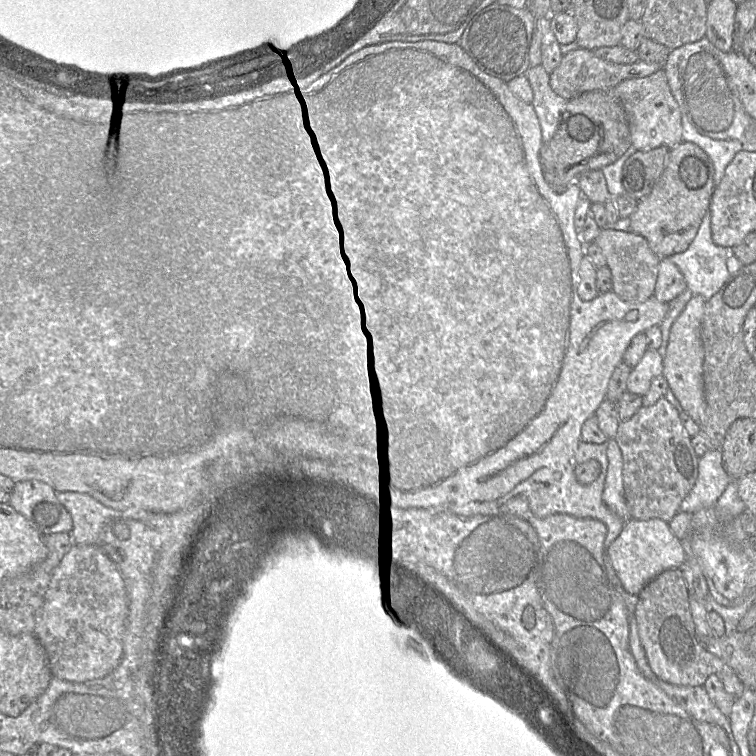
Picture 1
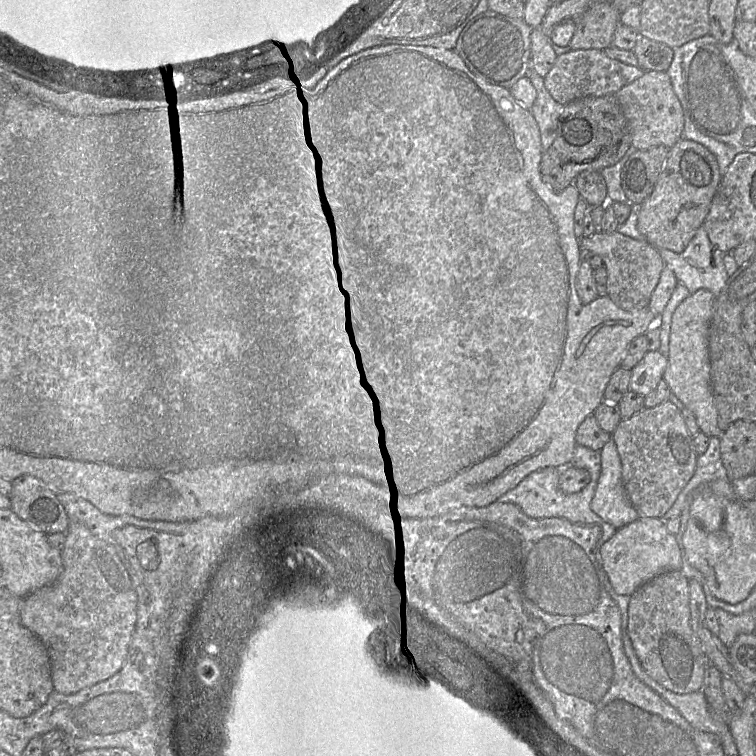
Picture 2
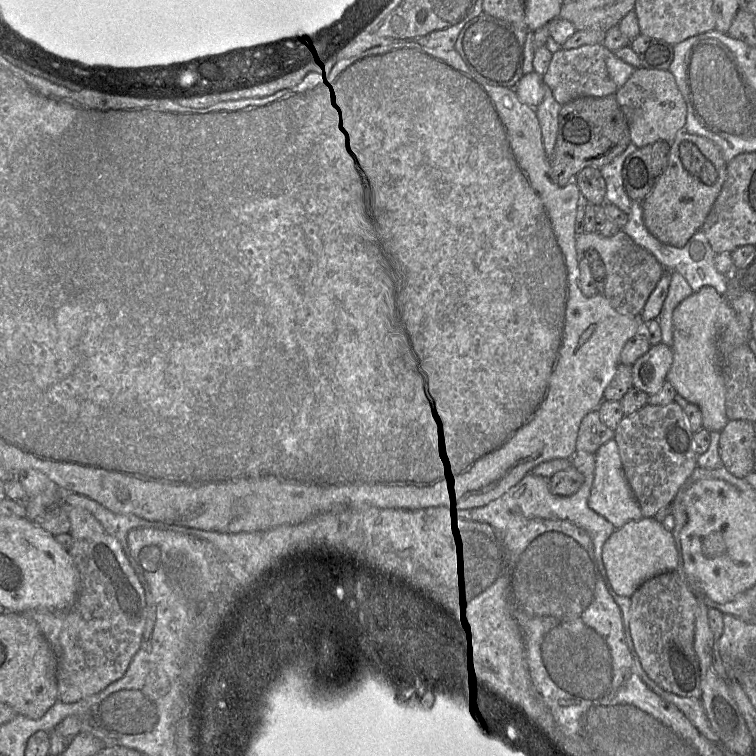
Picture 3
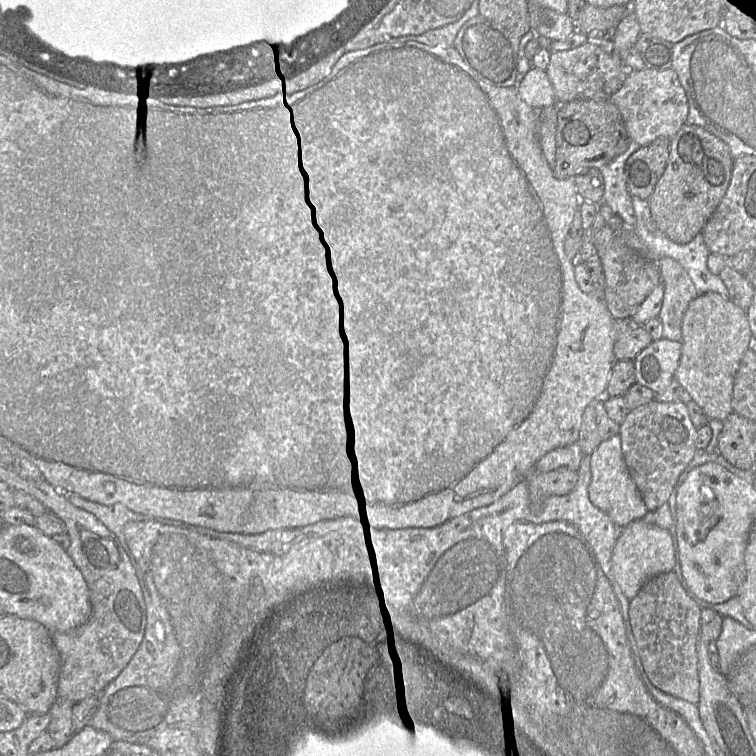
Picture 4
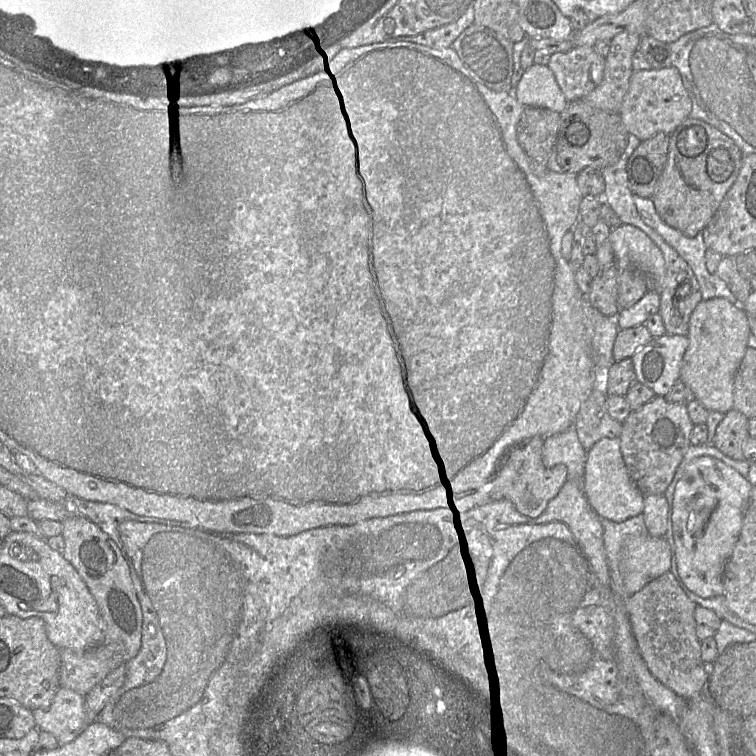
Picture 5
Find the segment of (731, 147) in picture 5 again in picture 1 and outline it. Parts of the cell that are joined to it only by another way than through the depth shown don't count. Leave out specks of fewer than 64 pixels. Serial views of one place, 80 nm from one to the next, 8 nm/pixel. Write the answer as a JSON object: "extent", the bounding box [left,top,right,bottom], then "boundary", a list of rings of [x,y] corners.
{"extent":[629,142,714,258],"boundary":[[[680,142],[670,148],[665,168],[650,193],[637,200],[637,207],[629,217],[631,232],[644,237],[652,251],[660,258],[668,258],[686,251],[708,212],[714,189],[714,167],[709,155],[696,143]]]}

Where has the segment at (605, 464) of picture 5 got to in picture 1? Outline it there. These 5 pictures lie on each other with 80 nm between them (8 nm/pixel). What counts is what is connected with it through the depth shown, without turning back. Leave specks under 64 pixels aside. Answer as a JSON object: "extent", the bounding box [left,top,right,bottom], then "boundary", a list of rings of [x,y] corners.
{"extent":[602,439,631,522],"boundary":[[[615,439],[607,441],[608,469],[602,494],[604,504],[625,522],[631,519],[623,488],[623,456]]]}

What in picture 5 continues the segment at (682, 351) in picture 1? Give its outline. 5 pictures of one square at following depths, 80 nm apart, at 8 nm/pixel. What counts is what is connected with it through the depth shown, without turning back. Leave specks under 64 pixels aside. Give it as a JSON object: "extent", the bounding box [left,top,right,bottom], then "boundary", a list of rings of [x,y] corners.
{"extent":[680,298,750,413],"boundary":[[[725,298],[702,300],[692,312],[687,335],[689,346],[682,361],[680,380],[709,411],[727,413],[734,408],[735,376],[748,348],[750,333],[749,321],[742,306]]]}

